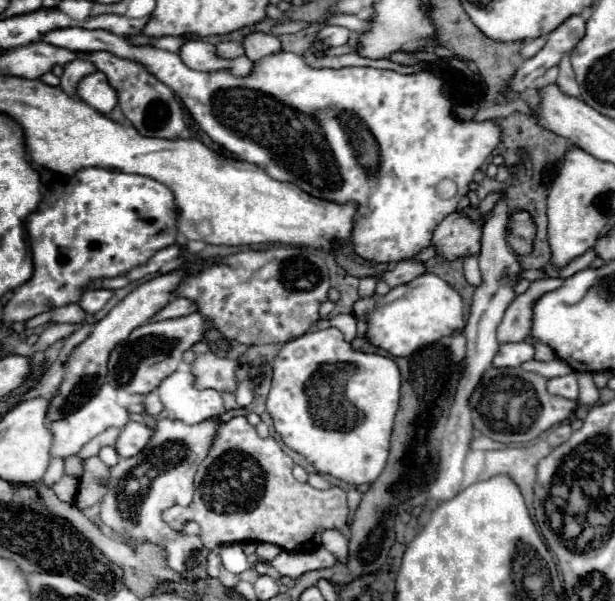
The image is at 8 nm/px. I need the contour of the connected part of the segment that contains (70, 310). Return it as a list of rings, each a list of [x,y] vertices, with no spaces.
[[[70,303],[70,305],[64,305],[64,307],[58,307],[50,313],[42,313],[30,321],[26,321],[26,327],[38,327],[38,325],[44,325],[44,323],[50,323],[50,321],[56,321],[56,323],[84,323],[86,321],[86,311],[82,307],[78,307],[76,303]]]

